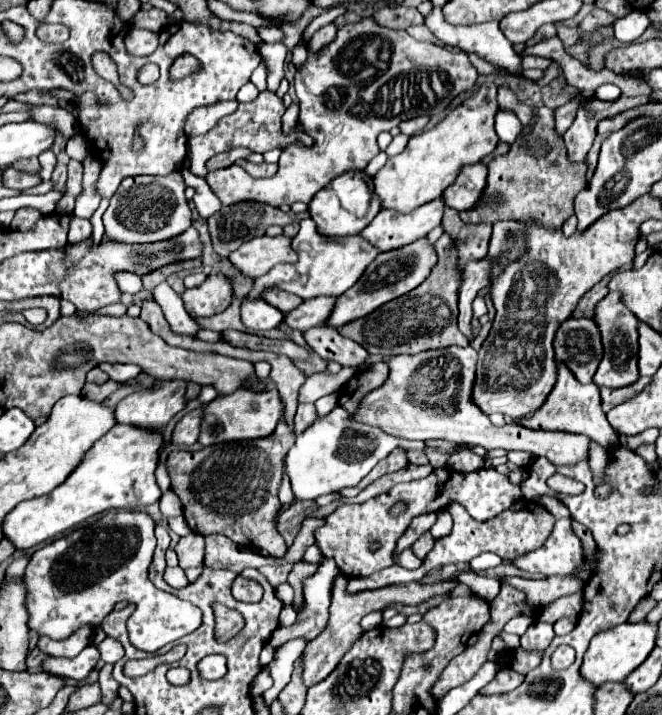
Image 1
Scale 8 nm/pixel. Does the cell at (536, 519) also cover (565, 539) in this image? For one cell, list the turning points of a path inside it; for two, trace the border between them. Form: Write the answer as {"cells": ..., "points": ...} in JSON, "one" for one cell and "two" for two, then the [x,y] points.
{"cells":"two","points":[[512,562],[520,555],[525,555],[530,553],[530,551],[539,549],[541,544],[544,544],[547,538],[550,538],[557,520]]}

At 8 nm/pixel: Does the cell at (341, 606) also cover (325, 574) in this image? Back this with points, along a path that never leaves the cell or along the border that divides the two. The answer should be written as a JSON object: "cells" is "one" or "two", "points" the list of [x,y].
{"cells":"two","points":[[307,642],[313,641],[328,625],[328,621],[330,619],[330,603],[332,603],[332,587],[334,584],[334,579],[336,579],[339,572]]}

